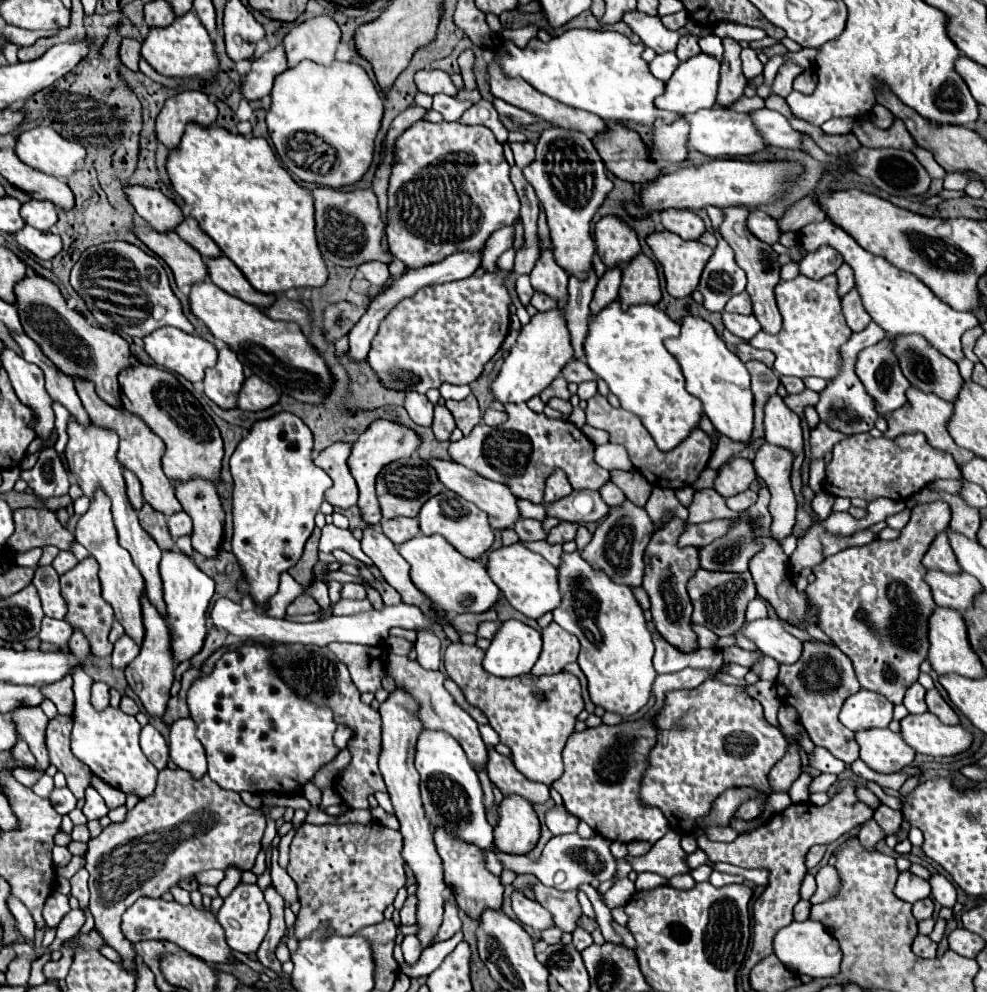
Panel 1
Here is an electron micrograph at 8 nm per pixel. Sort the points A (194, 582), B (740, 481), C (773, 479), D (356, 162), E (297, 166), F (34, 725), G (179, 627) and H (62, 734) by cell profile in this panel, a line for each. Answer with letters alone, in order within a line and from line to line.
A G
B
C
D E
F
H

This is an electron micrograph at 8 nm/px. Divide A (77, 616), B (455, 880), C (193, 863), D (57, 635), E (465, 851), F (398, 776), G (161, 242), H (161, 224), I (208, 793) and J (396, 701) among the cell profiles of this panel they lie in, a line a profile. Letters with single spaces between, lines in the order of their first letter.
A
B E
C I
D
F J
G
H

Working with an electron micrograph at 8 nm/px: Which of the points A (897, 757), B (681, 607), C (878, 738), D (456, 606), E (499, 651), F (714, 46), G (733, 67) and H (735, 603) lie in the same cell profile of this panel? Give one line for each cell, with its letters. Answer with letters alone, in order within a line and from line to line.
A C
B
D
E
F
G
H

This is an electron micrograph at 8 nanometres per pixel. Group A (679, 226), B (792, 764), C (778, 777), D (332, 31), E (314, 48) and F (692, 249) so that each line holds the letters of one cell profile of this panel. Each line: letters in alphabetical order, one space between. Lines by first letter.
A
B C
D E
F

